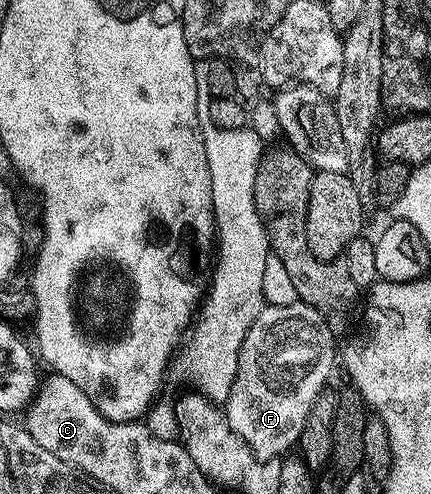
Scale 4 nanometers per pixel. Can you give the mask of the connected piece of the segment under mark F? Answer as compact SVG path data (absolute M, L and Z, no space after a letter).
M297 300L291 306L264 304L261 315L249 327L249 335L241 343L241 355L237 363L237 379L225 402L229 427L245 439L247 446L262 461L273 461L290 454L298 446L299 436L309 416L314 401L324 392L327 376L337 365L336 334L329 331L325 319L313 307Z

